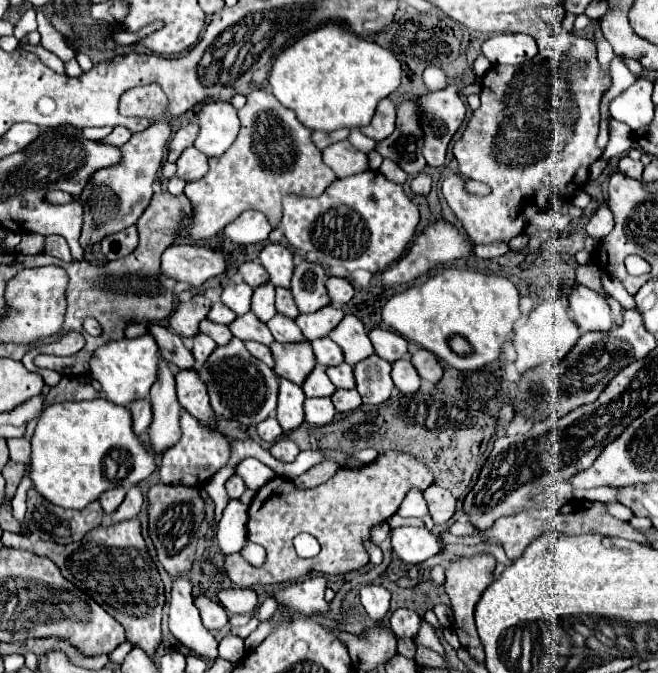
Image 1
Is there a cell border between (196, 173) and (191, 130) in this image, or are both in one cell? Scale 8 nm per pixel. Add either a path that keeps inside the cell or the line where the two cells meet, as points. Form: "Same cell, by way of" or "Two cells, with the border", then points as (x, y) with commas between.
Two cells, with the border (175, 163), (177, 162), (177, 159), (180, 157), (180, 154), (185, 149), (187, 149), (187, 147), (194, 146)

